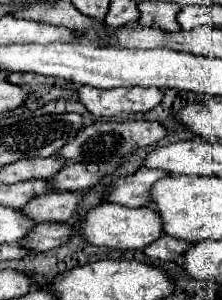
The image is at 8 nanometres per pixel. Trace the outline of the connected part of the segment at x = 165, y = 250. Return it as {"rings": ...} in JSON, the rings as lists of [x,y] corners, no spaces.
{"rings":[[[159,236],[155,242],[143,248],[143,254],[155,260],[177,260],[189,246],[191,244],[179,244],[179,240],[171,240],[169,236]]]}

